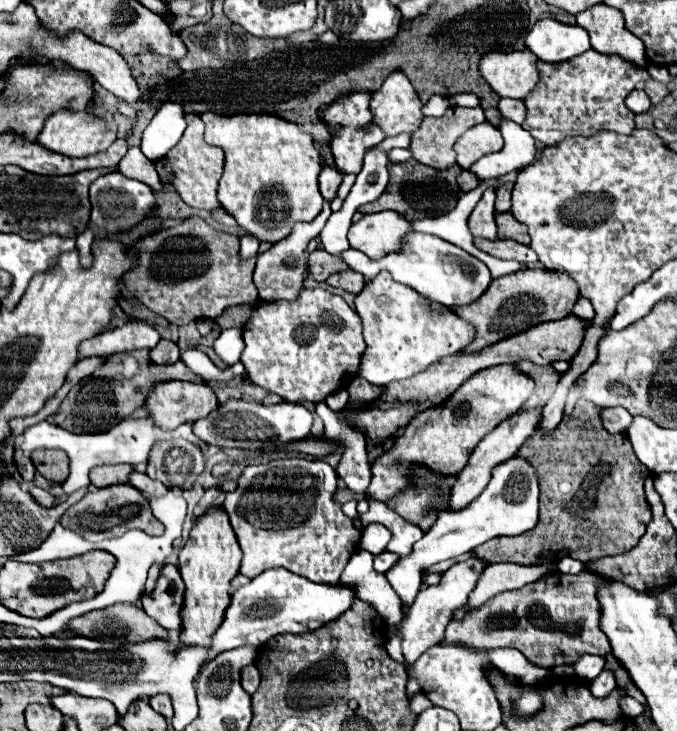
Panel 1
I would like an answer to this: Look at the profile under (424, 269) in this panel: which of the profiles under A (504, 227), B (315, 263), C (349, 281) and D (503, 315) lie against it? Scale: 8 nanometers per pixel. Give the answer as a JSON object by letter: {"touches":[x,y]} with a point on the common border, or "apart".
{"A":"apart","B":{"touches":[344,260]},"C":{"touches":[359,272]},"D":{"touches":[476,300]}}

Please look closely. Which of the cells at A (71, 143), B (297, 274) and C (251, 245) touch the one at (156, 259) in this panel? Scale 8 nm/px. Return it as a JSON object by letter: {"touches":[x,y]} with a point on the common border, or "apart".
{"A":"apart","B":{"touches":[253,279]},"C":{"touches":[240,254]}}

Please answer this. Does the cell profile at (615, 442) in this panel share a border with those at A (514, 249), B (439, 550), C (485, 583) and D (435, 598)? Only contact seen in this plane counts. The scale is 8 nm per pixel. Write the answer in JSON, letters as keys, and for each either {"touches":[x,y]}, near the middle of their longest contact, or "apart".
{"A":"apart","B":{"touches":[514,535]},"C":{"touches":[514,563]},"D":{"touches":[481,560]}}

